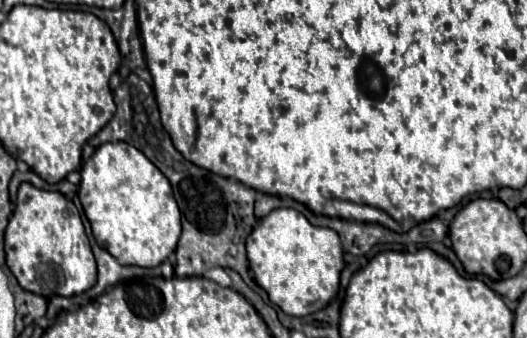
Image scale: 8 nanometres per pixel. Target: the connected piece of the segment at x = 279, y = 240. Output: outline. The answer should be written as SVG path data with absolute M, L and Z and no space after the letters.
M274 209L260 219L246 239L246 251L256 283L286 315L304 317L316 313L338 293L340 271L344 267L340 237L328 227L310 225L296 209Z

